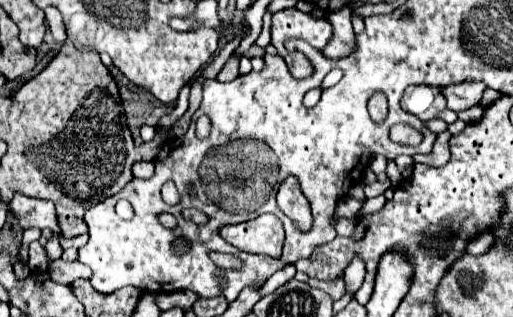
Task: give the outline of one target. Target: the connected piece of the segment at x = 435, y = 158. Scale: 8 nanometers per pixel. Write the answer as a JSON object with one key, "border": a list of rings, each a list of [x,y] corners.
{"border":[[[446,130],[446,132],[440,132],[436,142],[434,142],[434,148],[430,154],[422,156],[422,154],[416,154],[414,160],[416,162],[422,162],[422,164],[430,164],[430,166],[440,166],[440,164],[446,164],[450,160],[450,150],[448,150],[448,140],[452,138],[452,134]]]}

